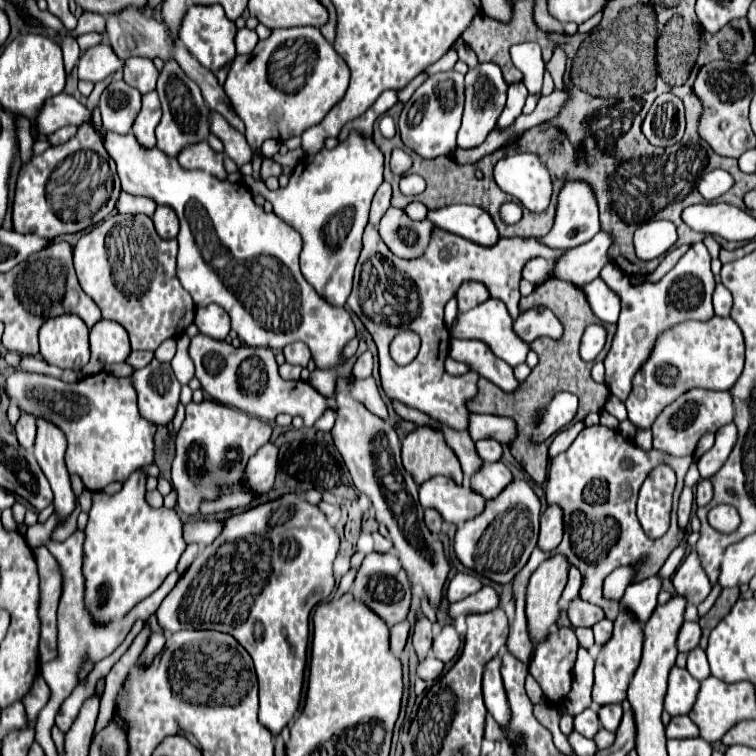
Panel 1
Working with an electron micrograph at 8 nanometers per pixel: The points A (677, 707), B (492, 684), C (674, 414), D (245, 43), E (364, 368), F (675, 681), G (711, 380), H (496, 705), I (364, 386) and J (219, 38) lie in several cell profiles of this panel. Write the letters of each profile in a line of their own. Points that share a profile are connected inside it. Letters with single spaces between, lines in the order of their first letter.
A F
B H
C
D
E
G
I
J

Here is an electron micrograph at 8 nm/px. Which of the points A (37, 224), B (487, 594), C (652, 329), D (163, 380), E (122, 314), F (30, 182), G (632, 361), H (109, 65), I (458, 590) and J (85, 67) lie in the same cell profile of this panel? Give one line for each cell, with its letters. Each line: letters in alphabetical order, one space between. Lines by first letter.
A F
B
C G
D
E
H J
I

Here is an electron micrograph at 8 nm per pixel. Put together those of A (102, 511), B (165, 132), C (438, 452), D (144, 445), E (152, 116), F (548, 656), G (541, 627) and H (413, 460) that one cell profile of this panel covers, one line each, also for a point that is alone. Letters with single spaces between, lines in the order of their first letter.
A
B
C H
D
E
F
G

